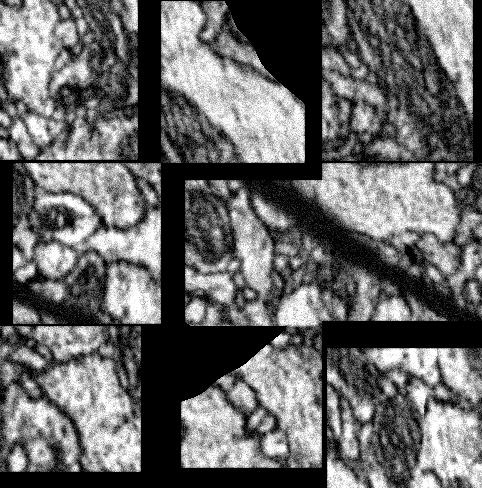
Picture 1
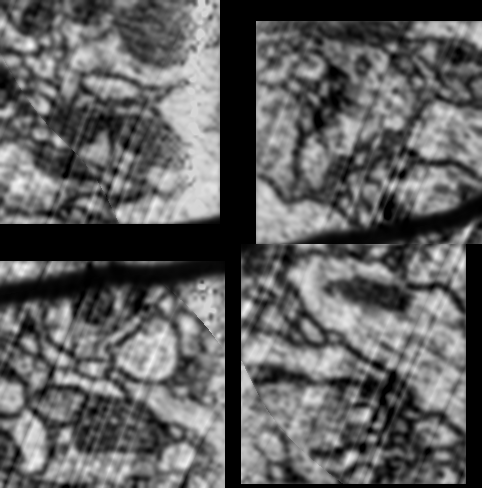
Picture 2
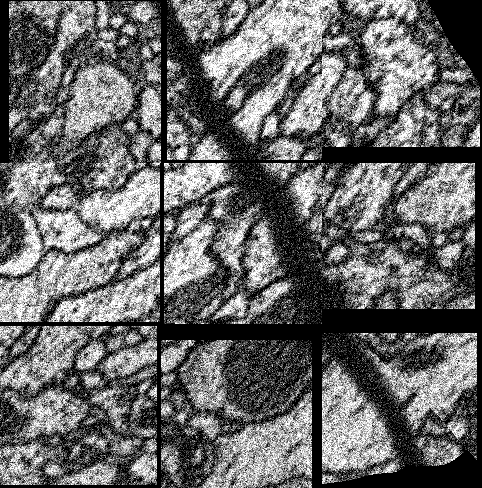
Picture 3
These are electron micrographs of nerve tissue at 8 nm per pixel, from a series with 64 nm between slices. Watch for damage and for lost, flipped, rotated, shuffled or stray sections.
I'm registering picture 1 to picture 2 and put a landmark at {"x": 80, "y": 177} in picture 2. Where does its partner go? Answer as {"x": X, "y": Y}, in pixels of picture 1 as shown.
{"x": 340, "y": 372}

